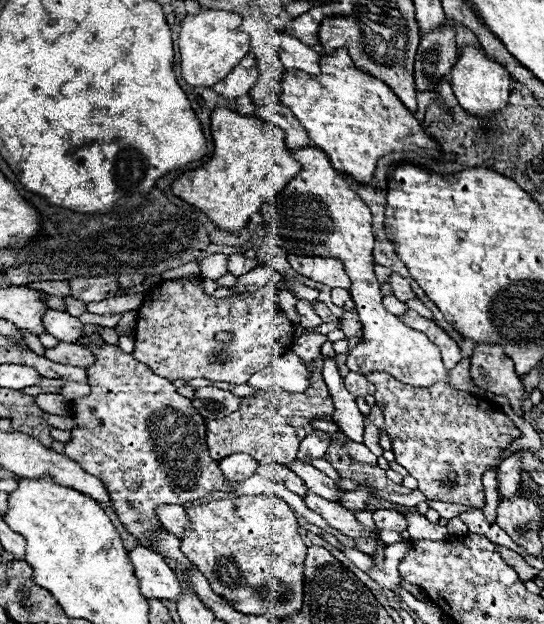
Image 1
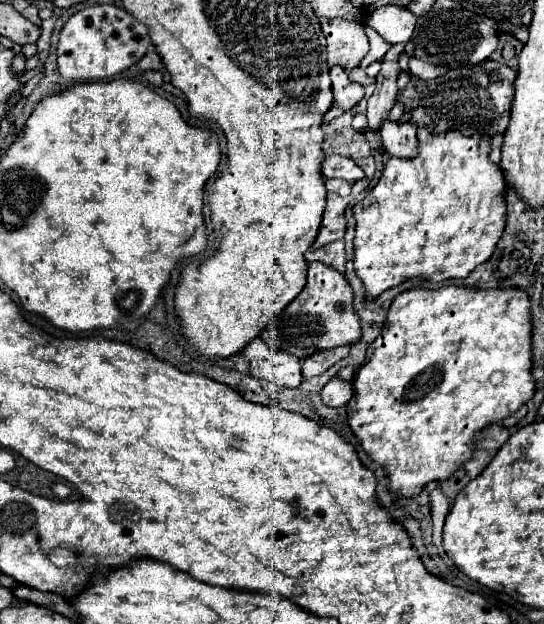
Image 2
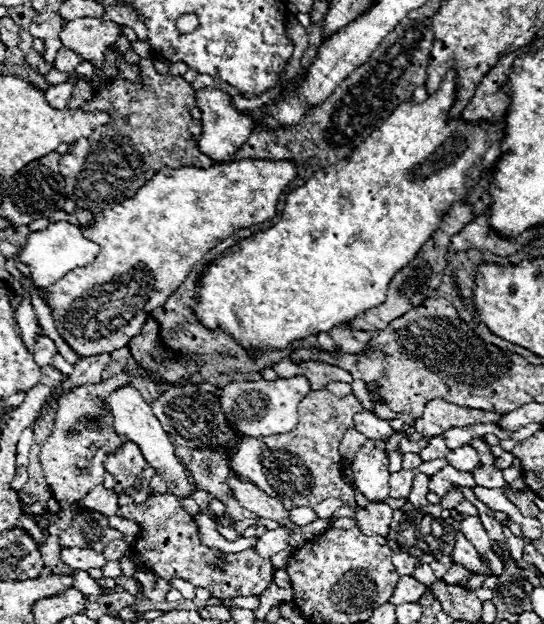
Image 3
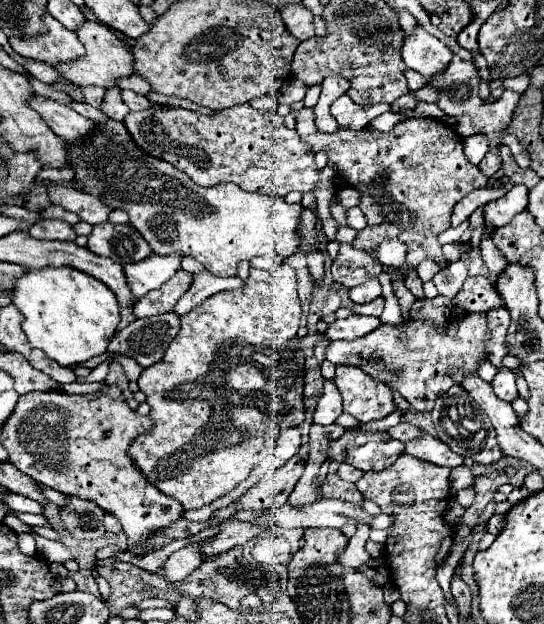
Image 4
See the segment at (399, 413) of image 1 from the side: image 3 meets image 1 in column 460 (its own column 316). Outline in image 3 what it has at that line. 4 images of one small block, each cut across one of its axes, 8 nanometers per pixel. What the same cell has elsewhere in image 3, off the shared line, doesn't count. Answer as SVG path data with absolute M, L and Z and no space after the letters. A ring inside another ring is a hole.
M314 390L300 402L300 422L292 432L260 440L242 440L232 466L240 476L254 482L268 496L280 500L288 510L298 506L314 508L330 496L340 498L344 506L356 508L358 528L366 536L386 538L390 532L392 508L388 504L368 504L364 510L358 508L354 488L342 480L342 456L338 446L344 432L354 426L354 414L358 412L362 412L362 404L354 394L338 398L326 390Z

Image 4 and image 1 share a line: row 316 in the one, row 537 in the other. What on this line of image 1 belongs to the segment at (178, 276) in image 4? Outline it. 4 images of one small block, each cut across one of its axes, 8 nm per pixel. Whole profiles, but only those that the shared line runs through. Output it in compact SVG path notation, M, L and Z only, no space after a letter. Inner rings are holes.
M104 344L102 348L96 348L96 346L88 346L88 348L92 348L92 352L96 356L96 364L86 370L88 372L88 384L90 384L92 392L88 396L84 396L84 398L72 400L72 418L76 420L78 428L72 430L72 440L66 444L66 456L72 458L72 460L76 460L88 474L92 474L92 476L96 476L96 478L100 478L104 482L104 486L106 486L106 490L110 494L110 502L112 502L112 508L114 508L118 520L124 524L124 528L130 534L134 534L140 540L142 546L148 546L148 540L146 540L148 530L160 526L158 516L154 512L156 510L156 504L180 504L180 506L188 506L194 500L198 500L202 496L208 496L214 490L228 490L228 488L224 486L224 476L222 476L218 464L208 456L208 448L206 448L206 426L204 426L206 420L196 412L196 408L192 406L192 400L180 396L176 392L176 388L174 388L172 382L156 376L148 366L144 366L142 362L138 362L136 358L132 358L132 354L122 352L118 346Z

